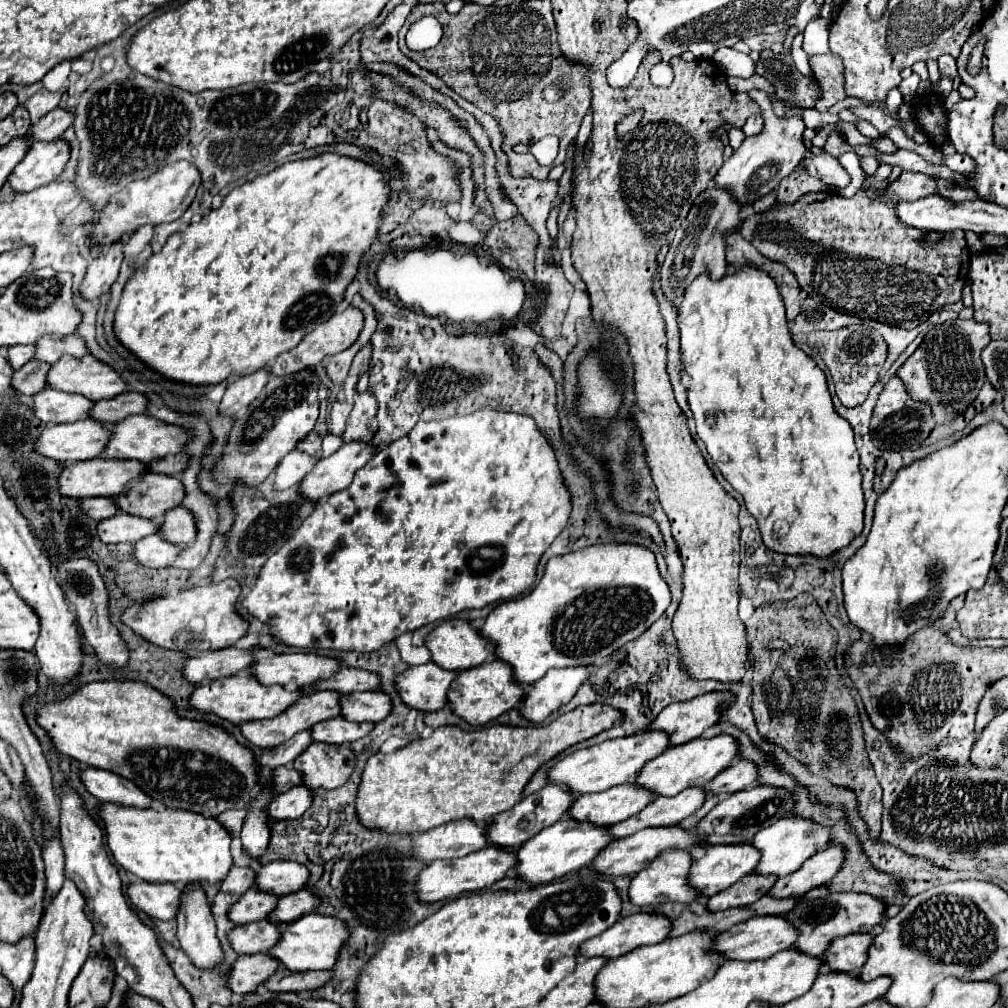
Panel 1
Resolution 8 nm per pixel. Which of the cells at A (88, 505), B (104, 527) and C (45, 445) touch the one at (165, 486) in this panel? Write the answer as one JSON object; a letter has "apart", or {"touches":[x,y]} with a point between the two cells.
{"A":{"touches":[115,504]},"B":{"touches":[140,516]},"C":"apart"}

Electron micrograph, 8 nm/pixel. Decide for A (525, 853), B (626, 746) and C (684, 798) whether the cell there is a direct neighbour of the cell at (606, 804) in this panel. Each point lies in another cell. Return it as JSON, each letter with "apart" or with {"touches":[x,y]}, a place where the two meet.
{"A":{"touches":[585,821]},"B":{"touches":[603,790]},"C":{"touches":[633,814]}}

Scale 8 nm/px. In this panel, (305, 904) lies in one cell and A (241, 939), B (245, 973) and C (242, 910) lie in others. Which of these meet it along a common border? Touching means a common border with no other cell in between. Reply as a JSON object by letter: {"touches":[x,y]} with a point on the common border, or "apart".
{"A":{"touches":[274,922]},"B":"apart","C":{"touches":[272,909]}}

